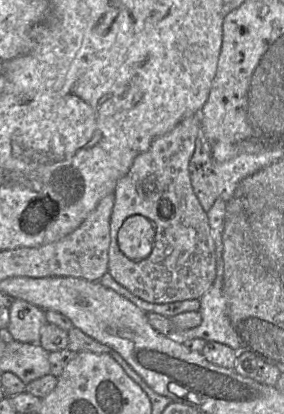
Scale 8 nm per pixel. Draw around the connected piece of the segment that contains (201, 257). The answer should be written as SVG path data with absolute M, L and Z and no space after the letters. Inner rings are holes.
M190 116L171 131L155 138L149 149L134 159L128 173L118 180L113 193L108 273L133 295L150 303L200 299L215 279L215 251L208 217L194 194L189 173L189 162L199 133L197 116ZM133 215L149 219L155 230L152 252L138 262L127 258L117 242L122 223Z

